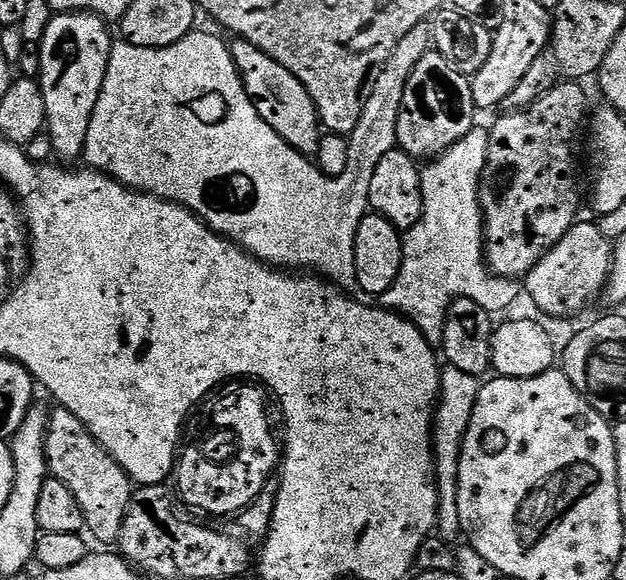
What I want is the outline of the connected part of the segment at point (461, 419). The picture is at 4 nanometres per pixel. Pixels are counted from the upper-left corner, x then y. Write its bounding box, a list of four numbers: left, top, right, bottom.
[432,365,482,540]

